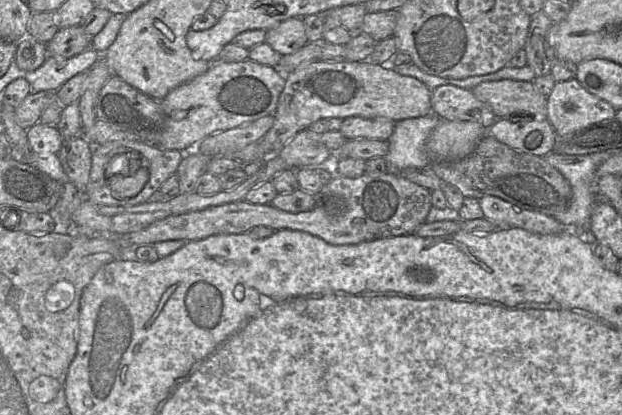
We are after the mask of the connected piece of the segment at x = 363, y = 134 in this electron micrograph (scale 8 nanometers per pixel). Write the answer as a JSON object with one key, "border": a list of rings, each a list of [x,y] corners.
{"border":[[[348,117],[343,119],[340,132],[346,140],[372,139],[387,141],[396,122],[390,119]]]}

